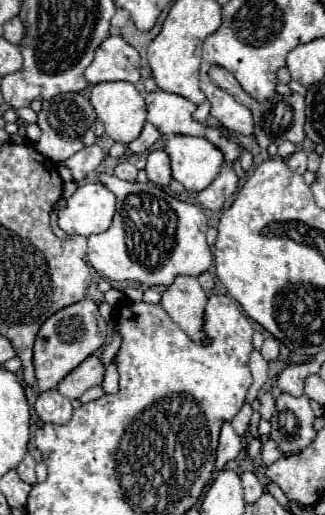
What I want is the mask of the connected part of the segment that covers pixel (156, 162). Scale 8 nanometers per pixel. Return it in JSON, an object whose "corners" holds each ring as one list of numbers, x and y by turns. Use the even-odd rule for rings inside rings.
{"corners":[[163,150,151,152,147,156,147,178,153,184,169,184,171,182,171,166,169,166,169,156]]}

